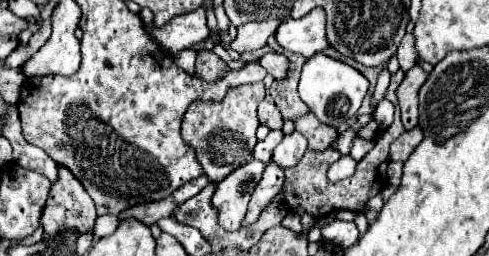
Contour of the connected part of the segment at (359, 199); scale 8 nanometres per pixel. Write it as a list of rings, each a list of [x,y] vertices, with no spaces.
[[[399,110],[395,114],[395,120],[389,128],[383,128],[377,132],[375,136],[375,146],[365,154],[365,158],[357,164],[357,172],[351,178],[339,180],[339,182],[329,182],[327,178],[327,168],[340,158],[340,152],[327,148],[323,152],[315,152],[315,150],[307,150],[305,156],[299,160],[299,164],[291,170],[285,170],[285,188],[279,194],[279,198],[283,198],[283,204],[291,210],[297,206],[303,206],[311,216],[327,216],[329,212],[335,210],[351,210],[357,212],[363,208],[363,204],[377,196],[389,182],[387,182],[387,166],[389,166],[389,146],[391,142],[401,136],[405,132],[403,124],[401,124],[401,116]]]

